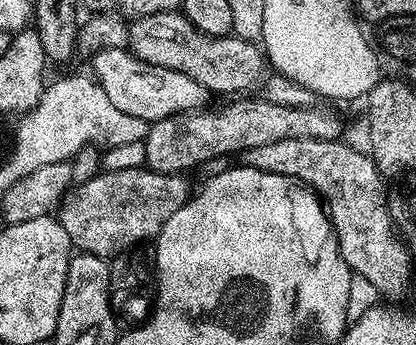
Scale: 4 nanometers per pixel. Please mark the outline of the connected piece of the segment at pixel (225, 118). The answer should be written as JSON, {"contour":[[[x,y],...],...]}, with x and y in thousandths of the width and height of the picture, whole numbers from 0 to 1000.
{"contour":[[[577,281],[555,290],[553,299],[529,316],[500,322],[483,316],[454,322],[447,330],[411,333],[358,365],[353,397],[344,406],[349,420],[349,461],[363,493],[392,507],[430,507],[452,501],[459,484],[478,487],[500,461],[514,461],[529,449],[577,449],[582,441],[611,432],[620,420],[656,417],[659,409],[695,406],[700,400],[820,400],[817,377],[827,357],[788,310],[752,304],[745,310],[700,310],[697,304],[659,304],[642,281],[625,287],[596,287],[606,281]]]}

